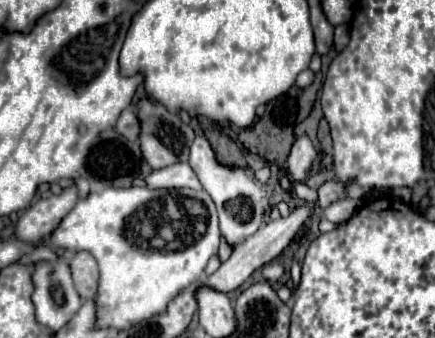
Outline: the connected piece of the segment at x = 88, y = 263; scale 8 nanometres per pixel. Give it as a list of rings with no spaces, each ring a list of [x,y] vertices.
[[[80,251],[70,261],[70,271],[74,277],[76,291],[82,299],[94,299],[98,289],[98,265],[88,251]]]

